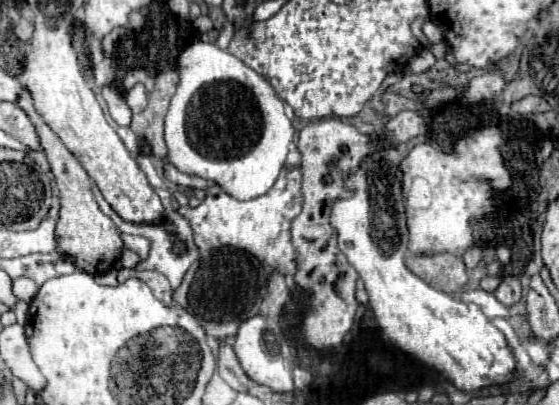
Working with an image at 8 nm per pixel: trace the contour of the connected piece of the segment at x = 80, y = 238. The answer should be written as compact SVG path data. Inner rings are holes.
M25 91L21 95L21 99L17 101L17 105L35 123L37 133L39 133L39 139L41 139L41 145L43 145L43 151L45 151L45 155L49 159L49 165L51 165L51 171L55 175L55 183L57 183L57 189L59 189L61 211L59 211L57 227L55 227L57 251L61 255L71 255L73 257L73 263L81 271L87 271L91 275L103 275L103 273L107 273L111 269L111 265L119 259L121 251L123 251L123 241L121 241L121 235L119 235L115 223L111 221L111 217L107 217L99 209L97 201L93 199L87 171L81 167L81 163L75 159L75 155L63 145L63 141L43 123L43 119L33 109L29 91Z

